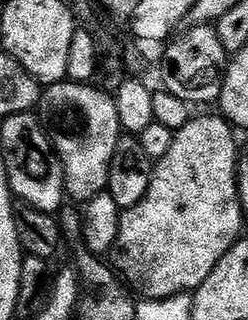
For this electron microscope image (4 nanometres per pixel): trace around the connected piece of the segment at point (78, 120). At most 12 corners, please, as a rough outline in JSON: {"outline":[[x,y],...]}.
{"outline":[[87,82],[44,87],[37,109],[65,192],[106,193],[117,106]]}

